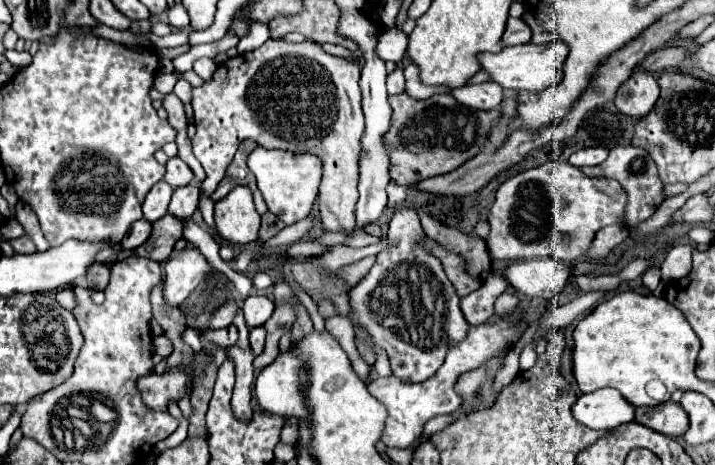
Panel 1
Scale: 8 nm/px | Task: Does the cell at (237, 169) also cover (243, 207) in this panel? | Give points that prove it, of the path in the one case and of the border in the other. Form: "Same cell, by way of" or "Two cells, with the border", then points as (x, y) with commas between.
Two cells, with the border (214, 203), (225, 198), (229, 192), (233, 191), (233, 188), (248, 186), (254, 198), (255, 208), (262, 215)

